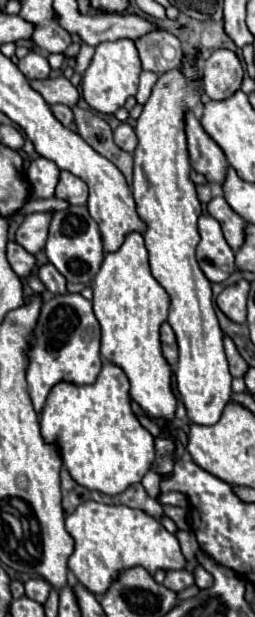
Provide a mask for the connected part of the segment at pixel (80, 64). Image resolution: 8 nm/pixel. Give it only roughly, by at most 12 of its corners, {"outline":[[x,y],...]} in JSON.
{"outline":[[82,44],[76,56],[75,72],[88,68],[95,48]]}

